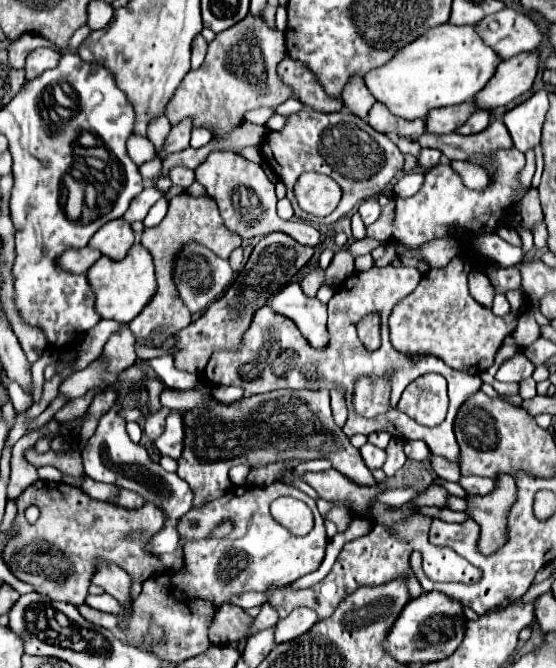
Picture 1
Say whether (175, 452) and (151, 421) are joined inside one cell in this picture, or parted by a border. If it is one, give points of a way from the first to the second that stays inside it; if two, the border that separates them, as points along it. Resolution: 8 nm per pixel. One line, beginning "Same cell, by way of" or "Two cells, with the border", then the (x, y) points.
Two cells, with the border (154, 444), (156, 443), (156, 440), (160, 438), (160, 436), (164, 433), (165, 419), (171, 411)

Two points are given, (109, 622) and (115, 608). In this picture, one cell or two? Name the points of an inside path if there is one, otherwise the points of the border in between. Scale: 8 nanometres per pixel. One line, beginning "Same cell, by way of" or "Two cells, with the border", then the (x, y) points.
Two cells, with the border (85, 603), (88, 606), (90, 606), (90, 608), (98, 609), (101, 612), (108, 612), (109, 614), (116, 614), (118, 616)

